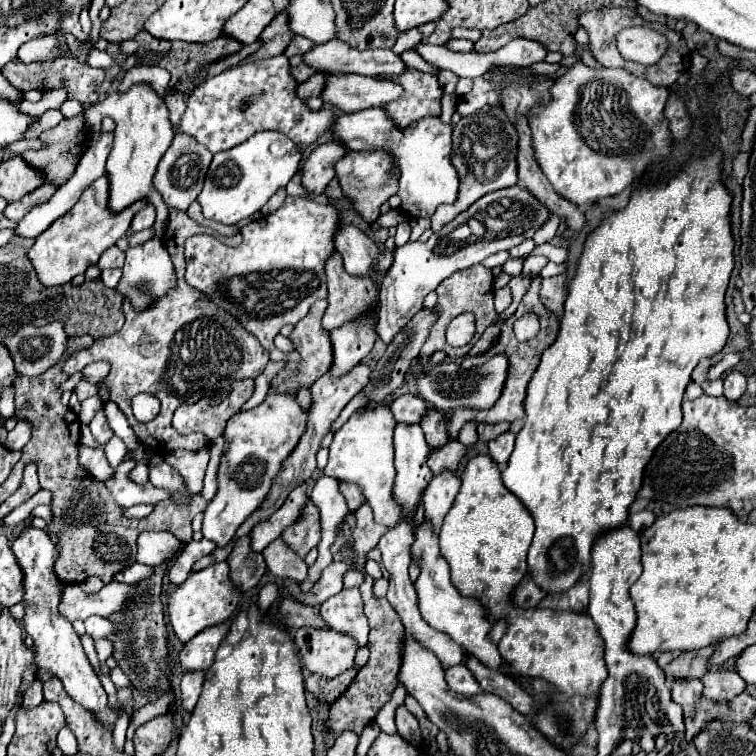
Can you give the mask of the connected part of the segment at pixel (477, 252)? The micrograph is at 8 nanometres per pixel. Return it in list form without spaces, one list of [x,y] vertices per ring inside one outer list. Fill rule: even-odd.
[[[514,185],[508,189],[492,191],[472,203],[464,213],[454,217],[450,223],[446,223],[436,235],[432,235],[426,243],[414,241],[406,243],[402,247],[396,247],[394,251],[394,261],[384,275],[380,295],[378,295],[378,335],[384,343],[390,343],[392,337],[398,333],[414,313],[420,311],[426,293],[434,291],[446,277],[460,269],[468,269],[472,265],[482,263],[488,255],[498,253],[498,251],[508,251],[516,245],[520,245],[526,237],[532,237],[534,231],[546,221],[548,209],[532,197],[526,189]],[[468,219],[478,219],[484,225],[484,235],[468,235],[464,239],[456,239],[454,231],[456,227],[462,227],[468,223]]]

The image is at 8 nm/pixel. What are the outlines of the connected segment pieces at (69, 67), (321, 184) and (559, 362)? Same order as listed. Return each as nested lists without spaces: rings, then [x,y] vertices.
[[[12,59],[8,65],[4,65],[2,75],[20,91],[52,91],[52,89],[64,89],[68,99],[80,101],[80,103],[96,103],[98,95],[96,89],[104,81],[104,69],[90,67],[88,63],[80,63],[76,59],[56,59],[56,61],[40,61],[40,63],[22,63],[20,59]]]
[[[330,139],[322,145],[318,145],[310,157],[304,163],[304,177],[302,177],[302,185],[310,191],[310,193],[320,193],[324,191],[324,187],[328,185],[328,181],[336,175],[334,173],[334,165],[336,161],[340,161],[344,155],[348,153],[346,145],[342,145],[336,139]]]
[[[702,149],[696,153],[688,165],[672,179],[652,185],[640,187],[632,193],[630,203],[622,209],[606,217],[600,227],[596,227],[588,239],[584,253],[578,261],[576,277],[568,285],[568,301],[564,303],[564,315],[560,321],[560,333],[556,341],[542,353],[542,361],[528,385],[526,395],[526,421],[520,433],[516,435],[514,451],[502,471],[502,483],[510,493],[514,493],[522,505],[530,511],[536,523],[536,533],[528,551],[528,575],[530,579],[546,593],[546,595],[562,595],[570,587],[574,587],[592,565],[592,545],[596,539],[628,521],[628,511],[636,493],[640,491],[644,469],[650,463],[658,445],[682,423],[682,399],[684,391],[690,383],[690,373],[698,365],[702,357],[710,357],[722,351],[728,339],[728,323],[724,317],[724,293],[728,287],[730,273],[734,269],[734,239],[730,233],[730,203],[732,197],[726,187],[720,183],[720,153],[710,153]]]

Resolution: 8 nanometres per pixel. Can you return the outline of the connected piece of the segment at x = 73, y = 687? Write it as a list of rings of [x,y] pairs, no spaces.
[[[26,525],[16,541],[12,543],[12,551],[24,571],[24,603],[26,603],[26,615],[22,619],[24,631],[34,639],[34,649],[36,649],[36,663],[40,663],[42,669],[54,673],[62,683],[68,695],[80,703],[82,707],[90,709],[106,729],[114,729],[118,713],[110,707],[108,695],[92,669],[78,633],[74,631],[70,621],[64,621],[64,617],[56,617],[56,605],[60,603],[60,593],[58,593],[58,583],[54,579],[54,557],[56,549],[54,543],[48,539],[46,531],[36,529],[32,525]]]

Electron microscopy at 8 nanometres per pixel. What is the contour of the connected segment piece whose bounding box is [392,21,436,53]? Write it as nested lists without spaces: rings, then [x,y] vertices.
[[[430,21],[430,23],[426,23],[426,25],[420,25],[420,27],[416,27],[416,29],[410,29],[410,31],[404,31],[404,33],[400,33],[398,35],[398,39],[396,39],[396,43],[394,43],[394,47],[392,47],[392,51],[394,53],[404,53],[404,51],[408,51],[408,49],[414,49],[424,37],[428,37],[432,31],[434,31],[434,21]]]

